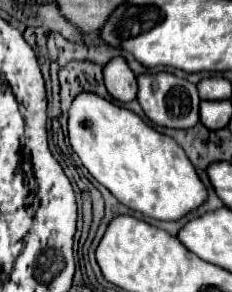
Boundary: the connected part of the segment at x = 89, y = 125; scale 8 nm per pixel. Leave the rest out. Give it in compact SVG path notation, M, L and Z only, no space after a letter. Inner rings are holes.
M79 92L73 98L69 106L69 142L91 176L99 184L103 184L121 204L135 212L141 212L143 216L155 220L179 220L207 198L203 182L199 180L193 164L175 140L147 126L135 112L117 106L95 92Z

